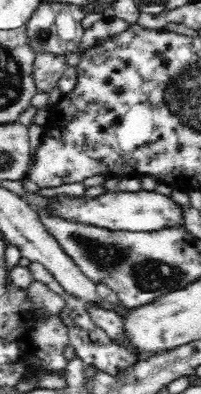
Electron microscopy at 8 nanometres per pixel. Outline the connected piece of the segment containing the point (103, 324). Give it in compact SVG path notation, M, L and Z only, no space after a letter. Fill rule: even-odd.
M86 303L86 307L87 306L88 313L91 314L91 319L104 330L116 344L133 352L133 354L137 356L137 361L141 361L141 359L148 360L151 356L155 355L155 353L148 353L148 351L140 351L138 347L134 347L134 345L128 343L128 335L126 335L126 329L124 328L124 321L121 315Z

